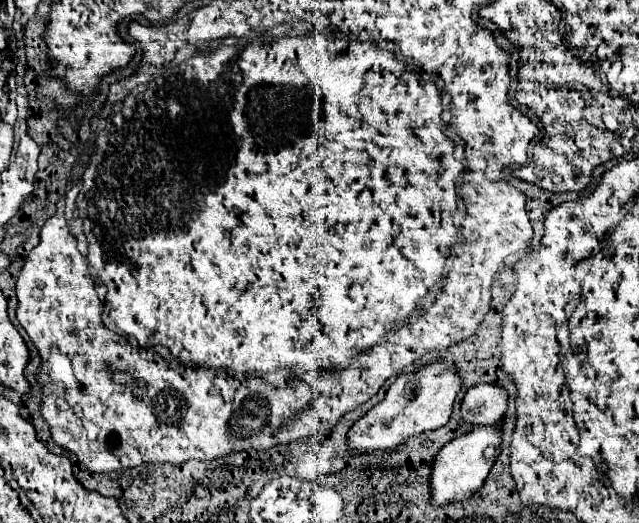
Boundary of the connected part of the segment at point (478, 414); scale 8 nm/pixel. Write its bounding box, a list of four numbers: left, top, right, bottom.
[462,383,508,425]

